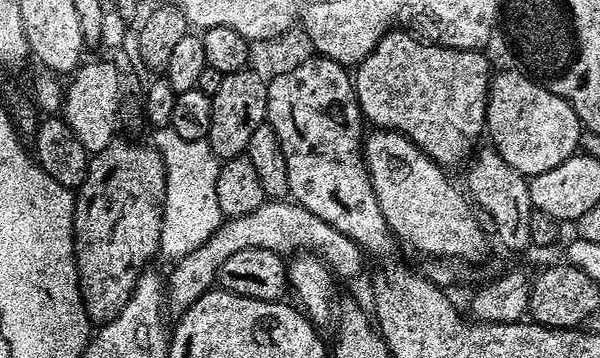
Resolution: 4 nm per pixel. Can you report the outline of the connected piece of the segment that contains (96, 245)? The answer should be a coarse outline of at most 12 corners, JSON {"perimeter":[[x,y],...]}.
{"perimeter":[[91,157],[74,199],[86,317],[111,322],[159,253],[166,170]]}

